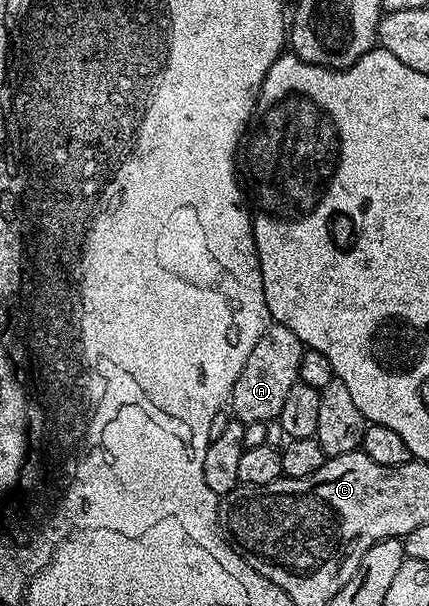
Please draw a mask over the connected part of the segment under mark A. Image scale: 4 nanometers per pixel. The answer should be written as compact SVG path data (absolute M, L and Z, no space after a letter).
M271 323L267 327L264 335L260 335L260 343L256 343L256 347L252 347L252 355L248 355L248 363L244 363L244 371L240 371L240 379L236 379L234 389L230 393L228 409L233 420L241 421L243 425L247 426L261 421L270 423L278 418L280 407L284 407L284 399L288 395L288 391L292 391L292 387L299 384L298 372L303 348L302 341L296 339L296 335L292 335L292 331L288 331L288 327L277 323Z

